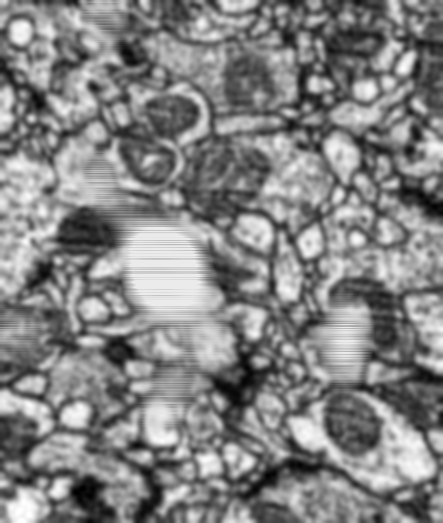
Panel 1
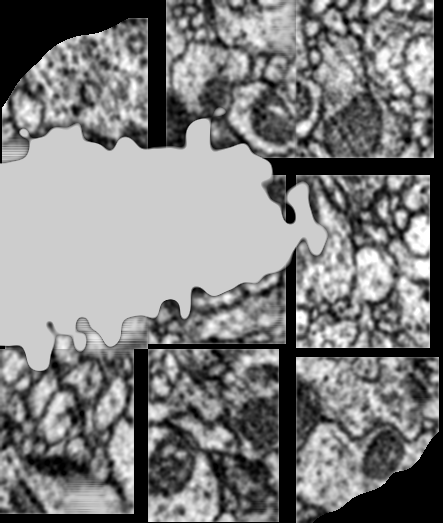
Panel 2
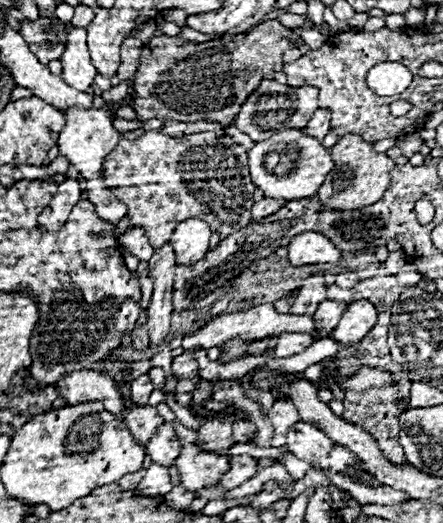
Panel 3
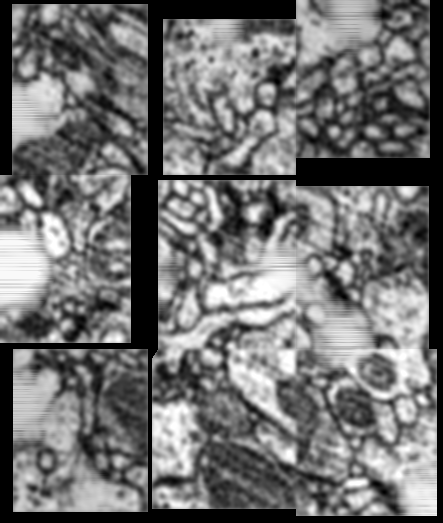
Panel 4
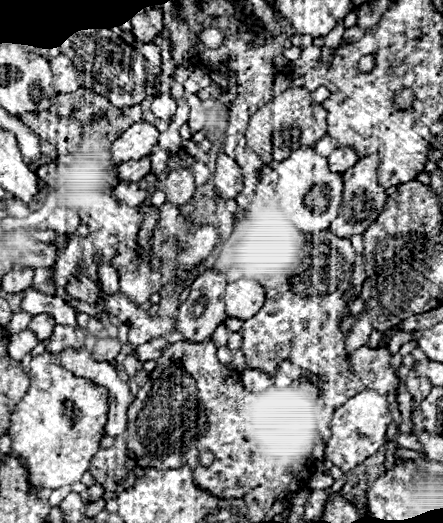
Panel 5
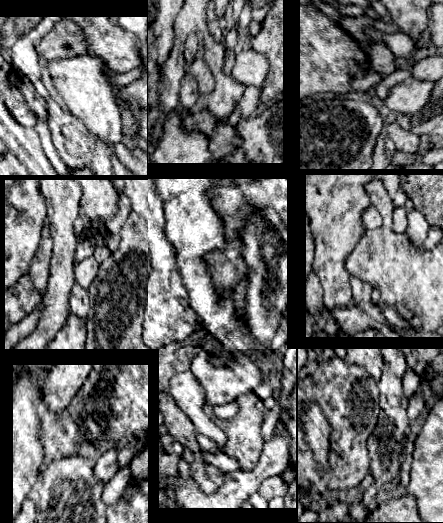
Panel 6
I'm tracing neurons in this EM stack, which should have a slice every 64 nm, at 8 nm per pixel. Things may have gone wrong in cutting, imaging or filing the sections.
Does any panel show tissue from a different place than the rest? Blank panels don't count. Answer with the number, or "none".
6

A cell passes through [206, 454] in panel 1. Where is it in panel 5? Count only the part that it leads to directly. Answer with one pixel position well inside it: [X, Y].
[16, 281]

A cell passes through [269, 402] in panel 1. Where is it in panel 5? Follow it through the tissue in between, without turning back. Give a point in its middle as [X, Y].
[41, 326]

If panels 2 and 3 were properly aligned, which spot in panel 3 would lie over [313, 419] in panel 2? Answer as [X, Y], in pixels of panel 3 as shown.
[48, 300]

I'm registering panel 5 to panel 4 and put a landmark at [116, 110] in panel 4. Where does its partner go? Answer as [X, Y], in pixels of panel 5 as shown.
[225, 228]

